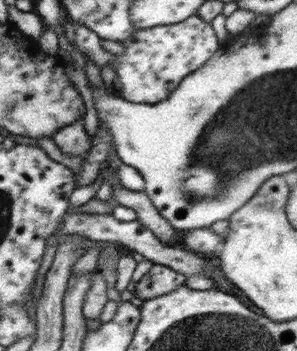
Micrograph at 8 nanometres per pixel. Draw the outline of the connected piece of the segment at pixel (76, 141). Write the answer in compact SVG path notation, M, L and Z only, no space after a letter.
M79 118L79 121L59 129L52 138L60 152L72 156L73 159L80 158L82 163L87 159L93 145L92 137L85 130L83 119Z

